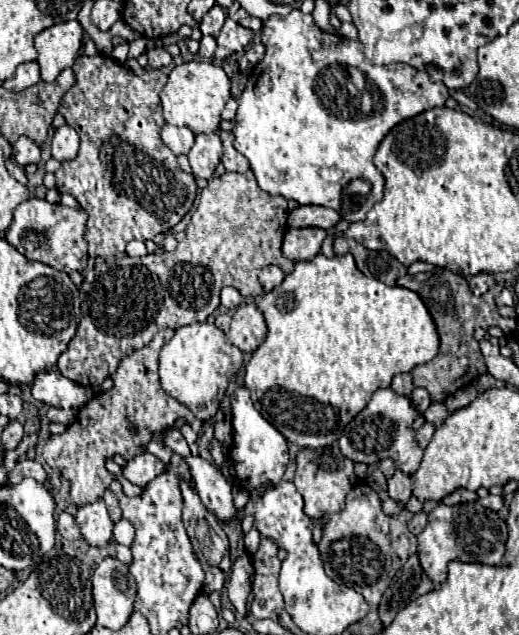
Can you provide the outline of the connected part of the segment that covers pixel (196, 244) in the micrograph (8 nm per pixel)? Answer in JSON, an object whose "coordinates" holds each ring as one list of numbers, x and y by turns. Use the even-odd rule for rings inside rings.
{"coordinates":[[253,171,247,173,225,173,209,181,209,185,201,191,197,211,191,217,187,227,187,235,179,241,173,253,161,255,145,255,145,257,115,257,107,259,99,269,95,267,83,279,81,285,81,323,77,327,75,337,71,339,65,353,59,355,57,367,61,375,83,387,99,387,107,377,111,377,123,357,133,353,135,349,143,349,153,335,163,329,179,329,183,325,205,321,219,307,219,291,223,285,233,285,241,291,243,297,253,299,263,293,259,283,259,271,265,265,279,265,285,273,291,273,295,263,281,253,283,229,287,229,287,199,273,197,265,193,257,181]]}

